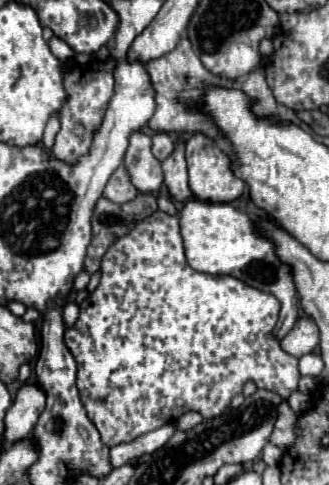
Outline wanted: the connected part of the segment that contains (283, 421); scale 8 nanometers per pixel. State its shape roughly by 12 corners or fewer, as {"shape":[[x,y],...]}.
{"shape":[[283,401],[271,443],[283,451],[297,441],[297,415]]}

